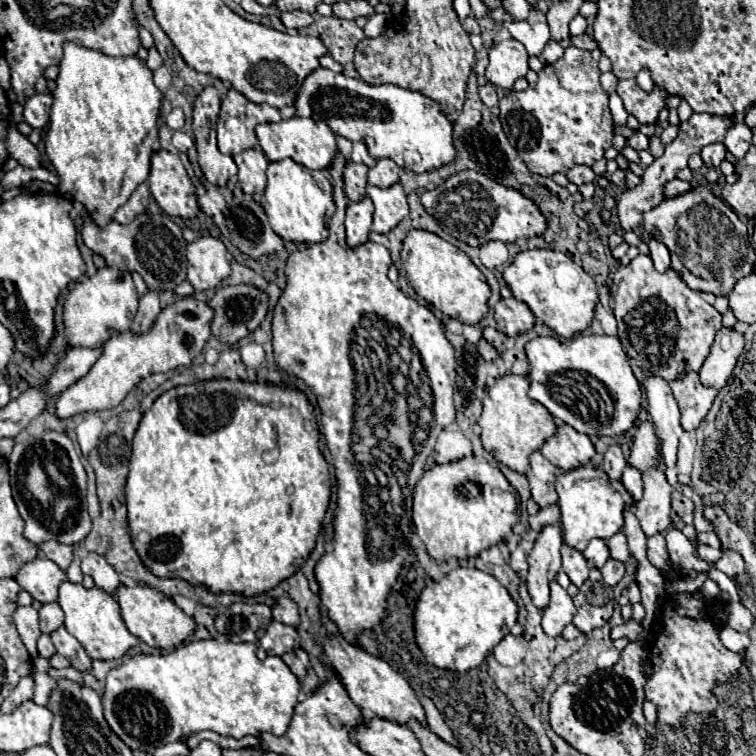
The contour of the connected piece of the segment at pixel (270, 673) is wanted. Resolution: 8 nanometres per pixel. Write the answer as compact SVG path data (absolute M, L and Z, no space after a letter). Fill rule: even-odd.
M208 638L208 640L194 640L194 642L184 642L178 646L178 650L174 652L164 652L164 654L138 654L128 658L126 662L122 662L120 666L112 668L106 676L106 684L104 684L104 694L102 694L102 706L104 706L104 718L108 722L108 726L112 728L112 732L132 750L144 750L148 754L152 754L154 748L160 748L164 744L170 742L178 742L178 740L186 740L188 736L200 732L200 730L212 730L218 732L222 736L234 736L234 738L244 738L244 736L254 736L258 732L272 732L274 736L282 736L288 730L288 724L292 720L292 712L294 706L298 702L298 694L300 694L300 684L298 678L290 672L290 668L282 662L280 656L268 656L266 660L260 660L256 656L256 644L252 642L222 642L216 638Z

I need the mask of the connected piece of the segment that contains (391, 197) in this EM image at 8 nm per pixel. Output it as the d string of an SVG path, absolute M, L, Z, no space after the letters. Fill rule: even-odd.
M400 182L392 184L390 188L378 188L378 186L368 186L366 194L372 198L376 212L374 212L374 224L372 230L386 234L392 230L406 214L408 214L408 202L406 202L406 192Z

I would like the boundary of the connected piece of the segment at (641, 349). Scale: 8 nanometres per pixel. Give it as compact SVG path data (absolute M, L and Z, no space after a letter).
M636 256L628 266L620 266L612 276L610 288L610 306L618 320L618 338L624 350L630 352L634 360L642 366L642 370L662 376L664 380L674 380L688 370L700 370L704 358L710 354L716 332L722 328L720 312L708 304L698 290L692 290L682 278L680 272L668 268L666 272L656 272L650 256Z

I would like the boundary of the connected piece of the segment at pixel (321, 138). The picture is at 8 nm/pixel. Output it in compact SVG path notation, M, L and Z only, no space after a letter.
M288 118L276 124L258 124L256 126L256 136L258 142L270 162L278 162L282 158L292 158L294 162L312 168L312 170L324 170L332 164L338 148L336 148L336 136L334 132L324 124L316 122L312 118Z

